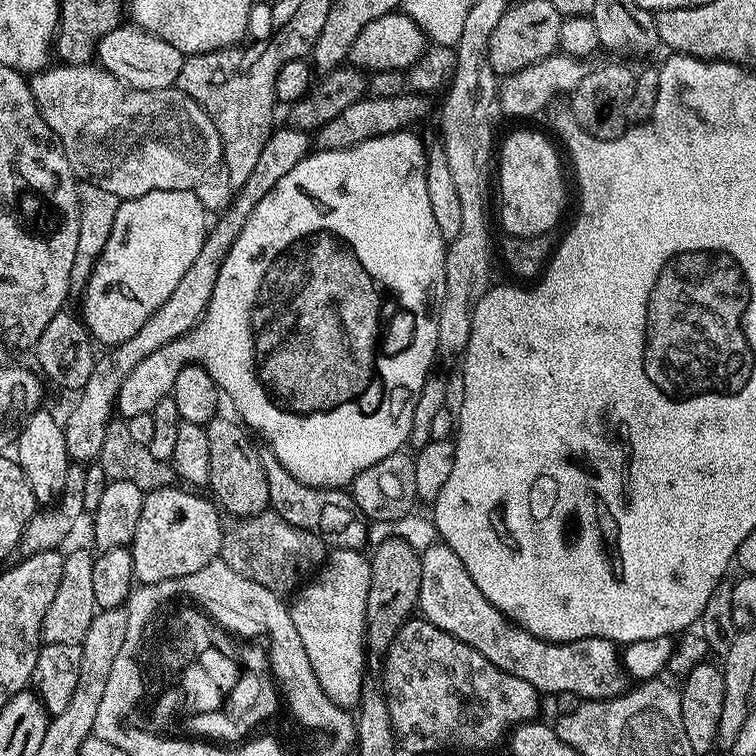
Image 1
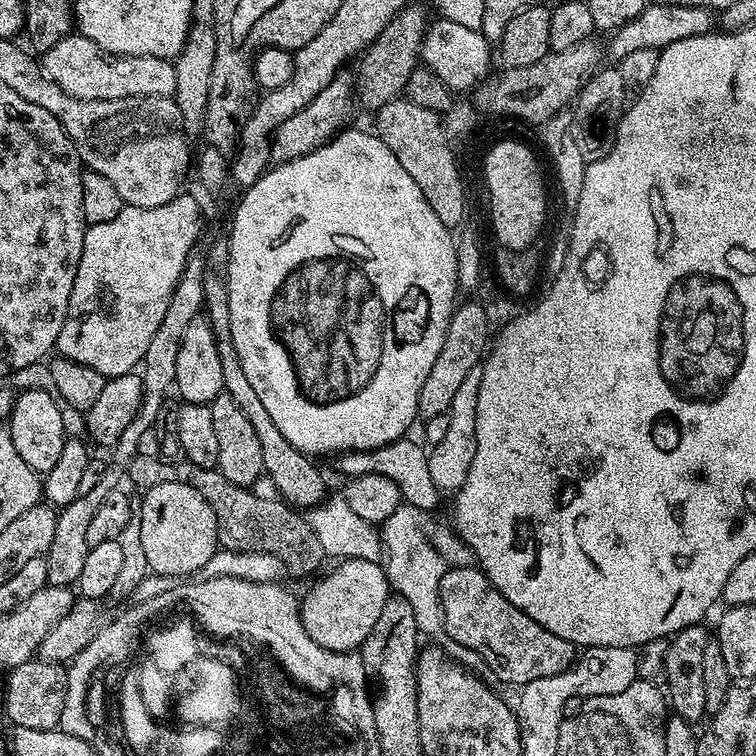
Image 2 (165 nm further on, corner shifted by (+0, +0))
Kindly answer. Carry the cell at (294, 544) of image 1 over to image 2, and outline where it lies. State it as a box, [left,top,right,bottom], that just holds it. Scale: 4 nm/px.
[127,456,326,576]

